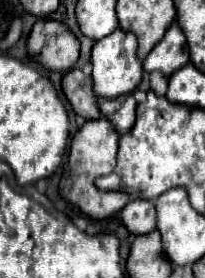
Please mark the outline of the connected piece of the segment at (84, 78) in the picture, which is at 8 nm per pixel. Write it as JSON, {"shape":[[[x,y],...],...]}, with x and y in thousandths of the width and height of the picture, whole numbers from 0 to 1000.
{"shape":[[[346,248],[307,277],[307,335],[346,371],[356,399],[415,428],[483,428],[493,406],[473,392],[473,356],[454,335],[444,277],[385,248]]]}

